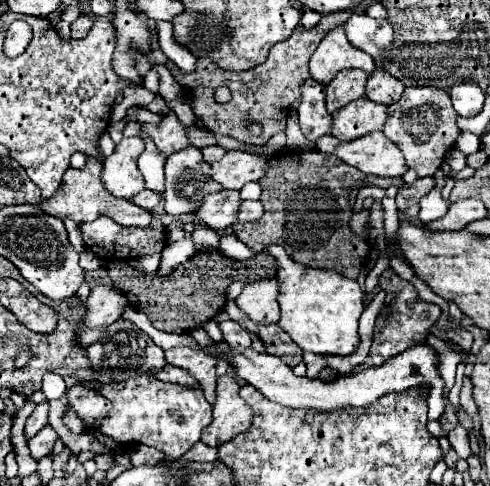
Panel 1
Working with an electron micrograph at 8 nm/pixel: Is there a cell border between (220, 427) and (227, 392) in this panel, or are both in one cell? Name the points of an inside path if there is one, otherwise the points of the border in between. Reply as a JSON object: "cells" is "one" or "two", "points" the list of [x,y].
{"cells":"one","points":[[223,410]]}

